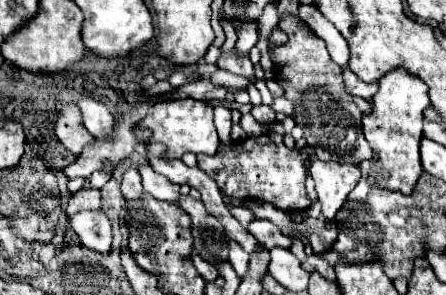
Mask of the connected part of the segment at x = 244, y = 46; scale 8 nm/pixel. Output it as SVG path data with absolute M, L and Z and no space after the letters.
M253 19L249 23L243 23L243 25L237 25L235 29L237 29L237 37L239 37L239 41L237 41L235 47L239 49L239 53L247 55L249 49L259 41L259 25L257 25L257 19Z

